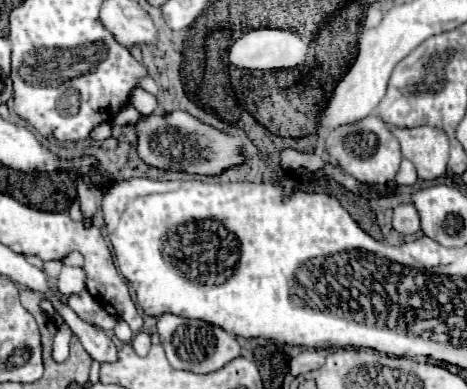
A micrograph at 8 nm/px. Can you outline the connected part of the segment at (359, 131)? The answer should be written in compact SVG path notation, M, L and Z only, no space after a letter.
M368 115L356 123L334 129L326 139L326 149L328 149L330 157L336 159L346 173L350 173L354 179L358 179L362 183L384 185L384 183L392 181L396 177L400 161L402 161L398 139L392 135L390 127L384 121L380 121L380 117L376 117L376 115Z

